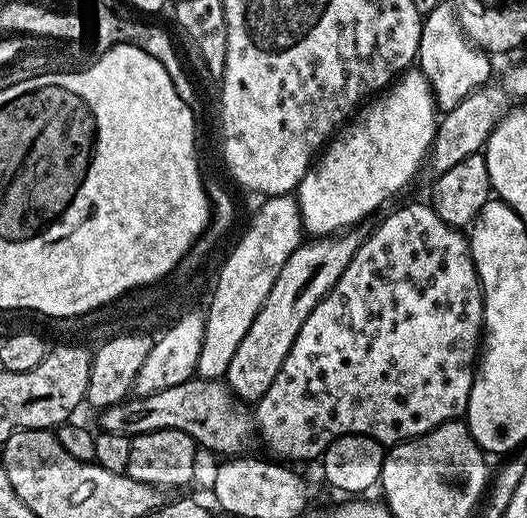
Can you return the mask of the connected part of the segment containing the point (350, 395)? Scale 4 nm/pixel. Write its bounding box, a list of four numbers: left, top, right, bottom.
[253,203,483,462]

